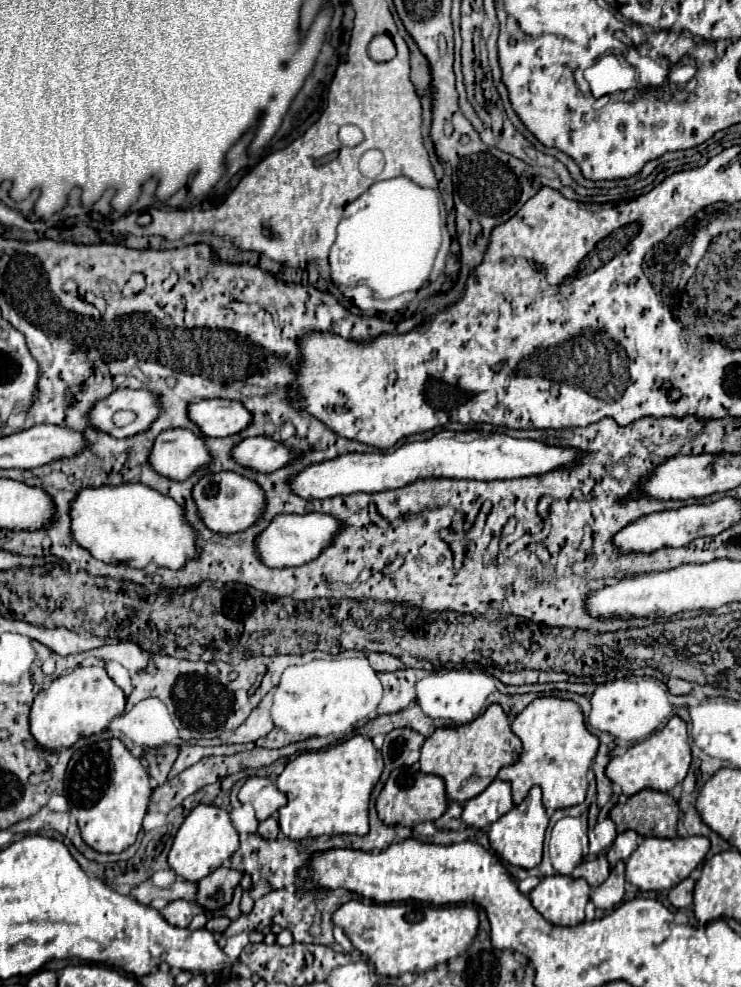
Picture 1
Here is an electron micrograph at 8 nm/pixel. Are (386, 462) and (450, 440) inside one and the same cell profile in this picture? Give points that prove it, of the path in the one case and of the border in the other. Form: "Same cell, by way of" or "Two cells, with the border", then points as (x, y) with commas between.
Same cell, by way of (418, 461)

